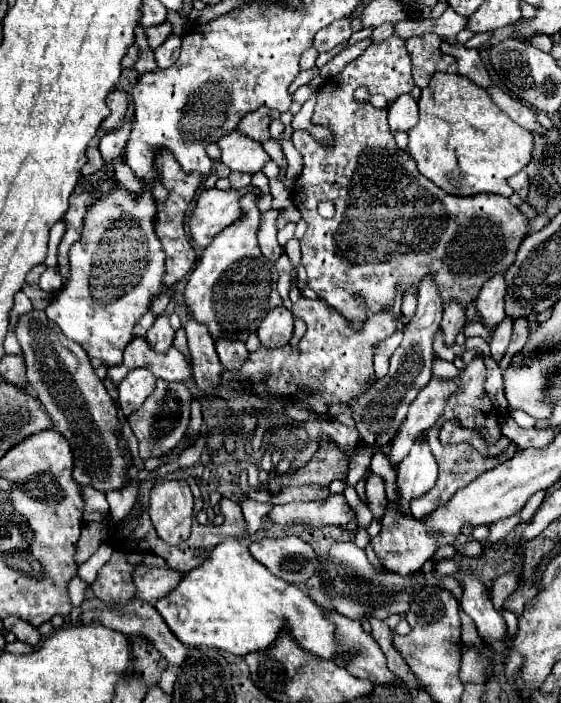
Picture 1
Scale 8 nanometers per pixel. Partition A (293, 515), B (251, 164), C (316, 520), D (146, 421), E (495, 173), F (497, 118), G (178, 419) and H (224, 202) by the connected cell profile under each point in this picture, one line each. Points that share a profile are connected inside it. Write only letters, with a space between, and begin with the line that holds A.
A C
B
D G
E F
H

